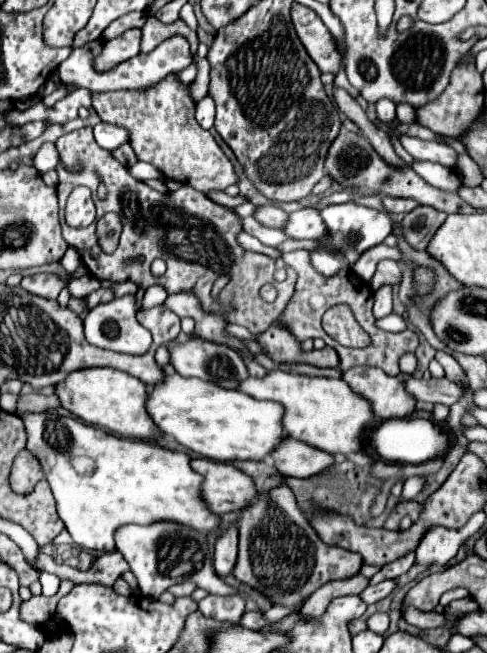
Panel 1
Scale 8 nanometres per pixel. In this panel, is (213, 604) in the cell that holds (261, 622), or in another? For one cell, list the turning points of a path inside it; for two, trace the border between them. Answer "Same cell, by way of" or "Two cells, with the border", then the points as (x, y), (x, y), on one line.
Two cells, with the border (240, 624), (242, 617), (244, 616), (244, 613), (249, 608)

